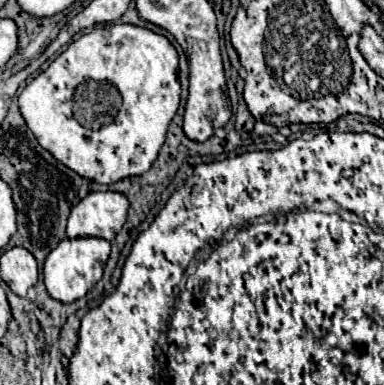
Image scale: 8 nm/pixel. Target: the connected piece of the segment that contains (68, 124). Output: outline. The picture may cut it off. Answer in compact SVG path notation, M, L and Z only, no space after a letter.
M116 23L116 25L106 25L106 27L96 27L92 33L82 35L80 39L72 41L68 45L68 49L56 57L50 67L46 71L42 71L36 79L32 79L26 89L20 93L18 103L20 103L20 113L28 125L28 129L32 129L36 141L48 151L52 153L52 157L56 157L56 161L60 161L64 167L72 169L74 173L80 173L80 177L96 181L96 183L116 183L122 181L126 177L136 177L136 175L144 175L156 161L160 147L166 141L166 133L168 133L168 125L172 121L172 117L178 111L180 105L181 85L178 80L178 53L176 49L170 45L170 41L164 35L156 35L150 29L142 29L142 27L134 27L134 25L124 25L124 23Z

